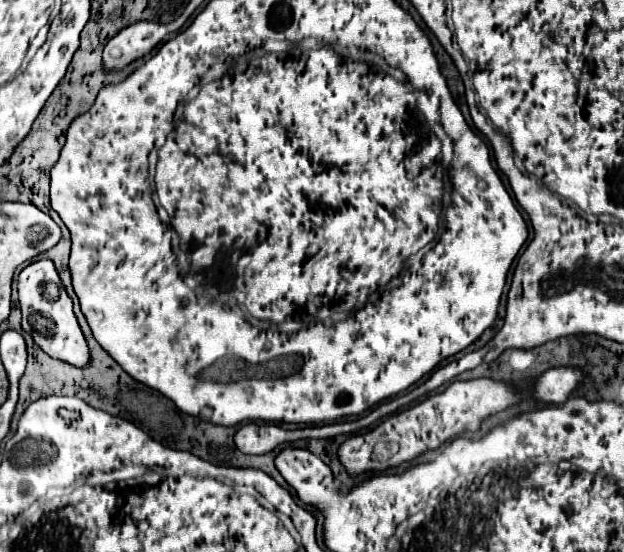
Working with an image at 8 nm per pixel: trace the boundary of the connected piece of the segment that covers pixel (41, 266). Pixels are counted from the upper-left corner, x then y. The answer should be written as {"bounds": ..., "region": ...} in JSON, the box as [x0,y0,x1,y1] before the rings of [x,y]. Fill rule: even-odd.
{"bounds":[19,260,91,368],"region":[[[39,260],[25,266],[19,274],[19,306],[23,312],[23,330],[31,334],[33,342],[51,358],[63,360],[77,368],[91,362],[91,350],[85,342],[81,326],[73,314],[73,302],[57,276],[51,260]]]}

